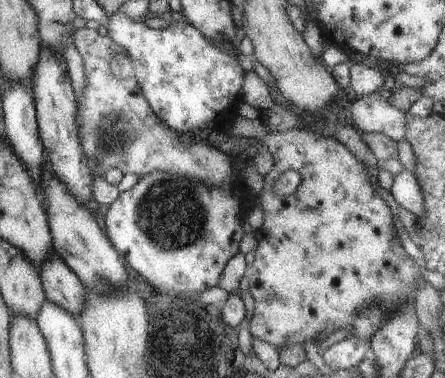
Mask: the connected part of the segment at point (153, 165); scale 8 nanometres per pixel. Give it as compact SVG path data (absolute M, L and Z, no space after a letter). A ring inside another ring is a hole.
M83 27L76 29L72 37L74 46L82 55L86 73L84 92L77 97L75 119L93 180L108 169L120 169L124 174L130 172L138 177L160 171L196 179L209 187L232 187L233 158L208 142L207 136L215 124L191 133L175 133L178 131L162 123L151 110L136 77L119 80L112 75L110 59L118 45L108 34L103 30Z

